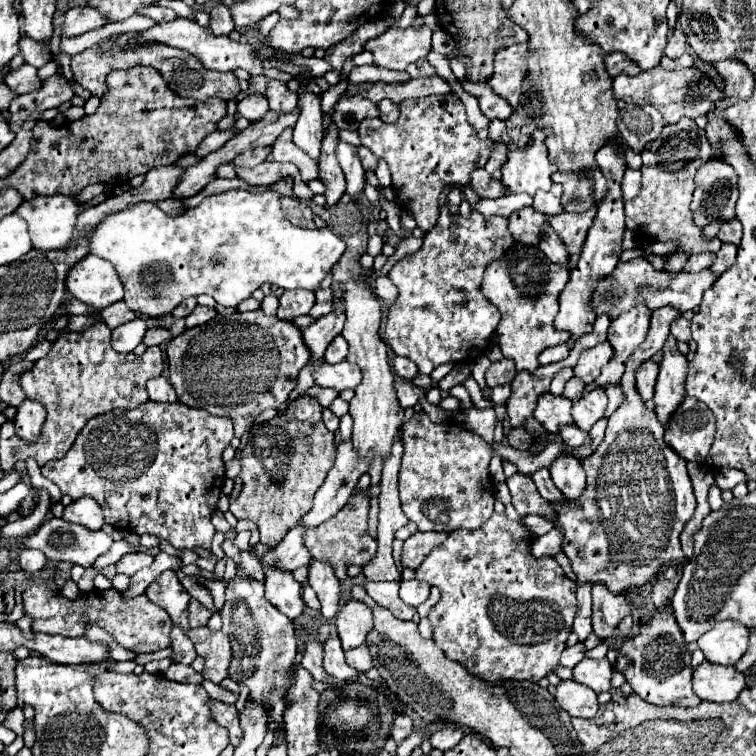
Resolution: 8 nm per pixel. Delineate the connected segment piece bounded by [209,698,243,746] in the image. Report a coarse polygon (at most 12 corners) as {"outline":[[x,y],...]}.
{"outline":[[211,700],[217,724],[227,728],[231,744],[237,746],[243,732],[235,706]]}

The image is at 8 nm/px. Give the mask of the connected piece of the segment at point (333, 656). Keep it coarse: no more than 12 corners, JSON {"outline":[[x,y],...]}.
{"outline":[[339,636],[323,644],[323,668],[337,680],[355,682]]}

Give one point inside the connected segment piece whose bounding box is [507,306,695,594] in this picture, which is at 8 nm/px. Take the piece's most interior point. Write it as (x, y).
(626, 525)

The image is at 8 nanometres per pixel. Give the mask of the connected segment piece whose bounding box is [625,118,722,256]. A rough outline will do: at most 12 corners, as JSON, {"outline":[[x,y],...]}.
{"outline":[[695,120],[645,146],[627,230],[716,254],[689,208],[711,146]]}

